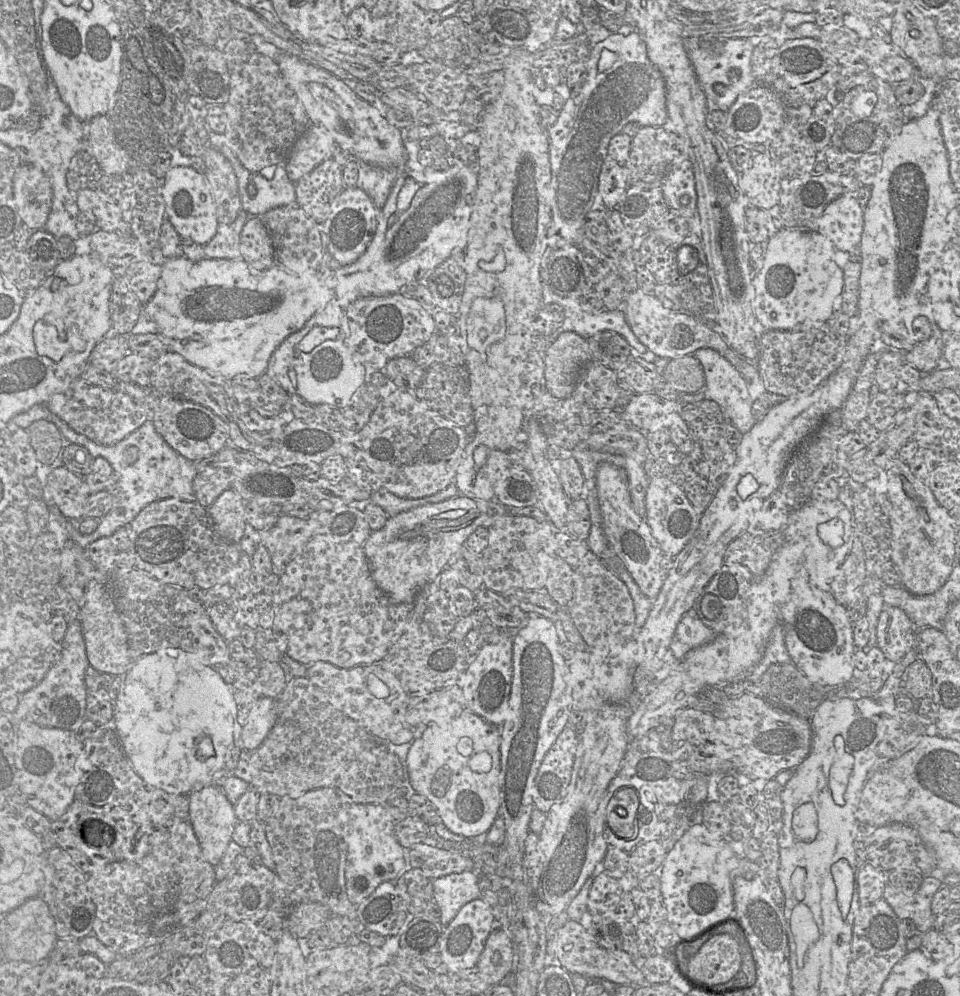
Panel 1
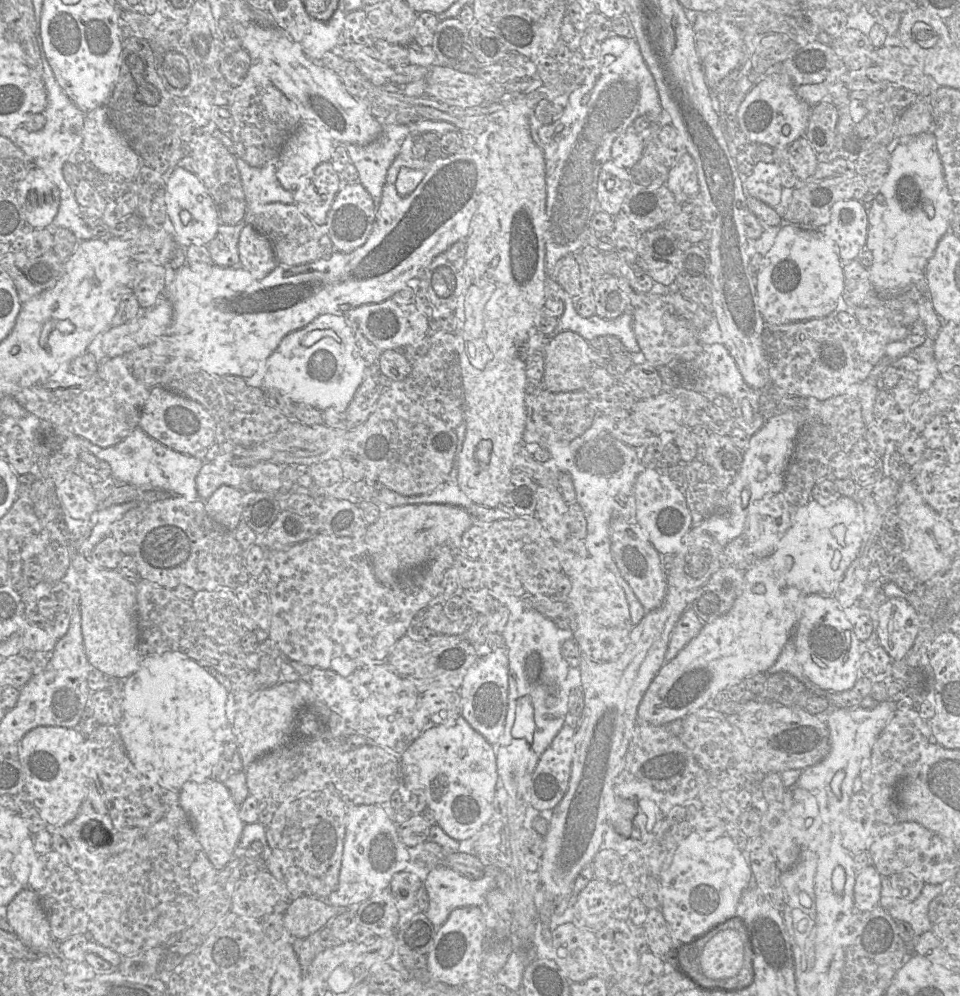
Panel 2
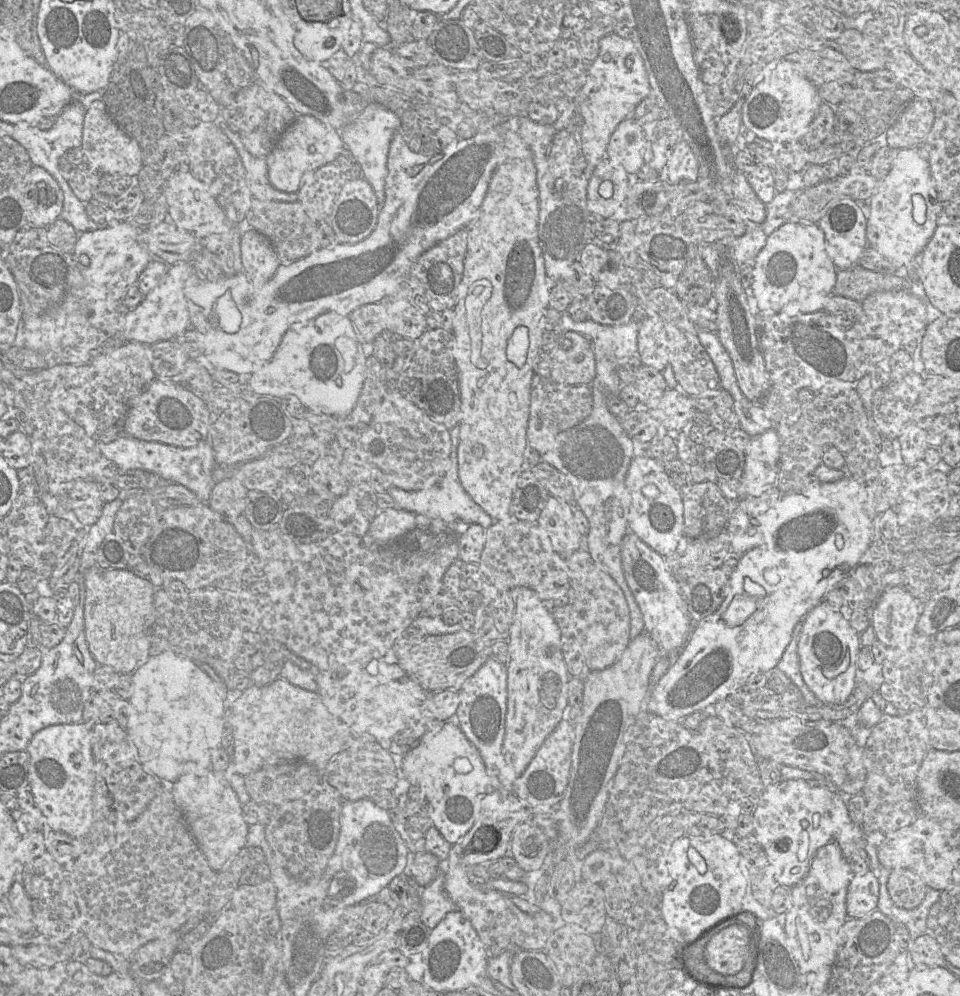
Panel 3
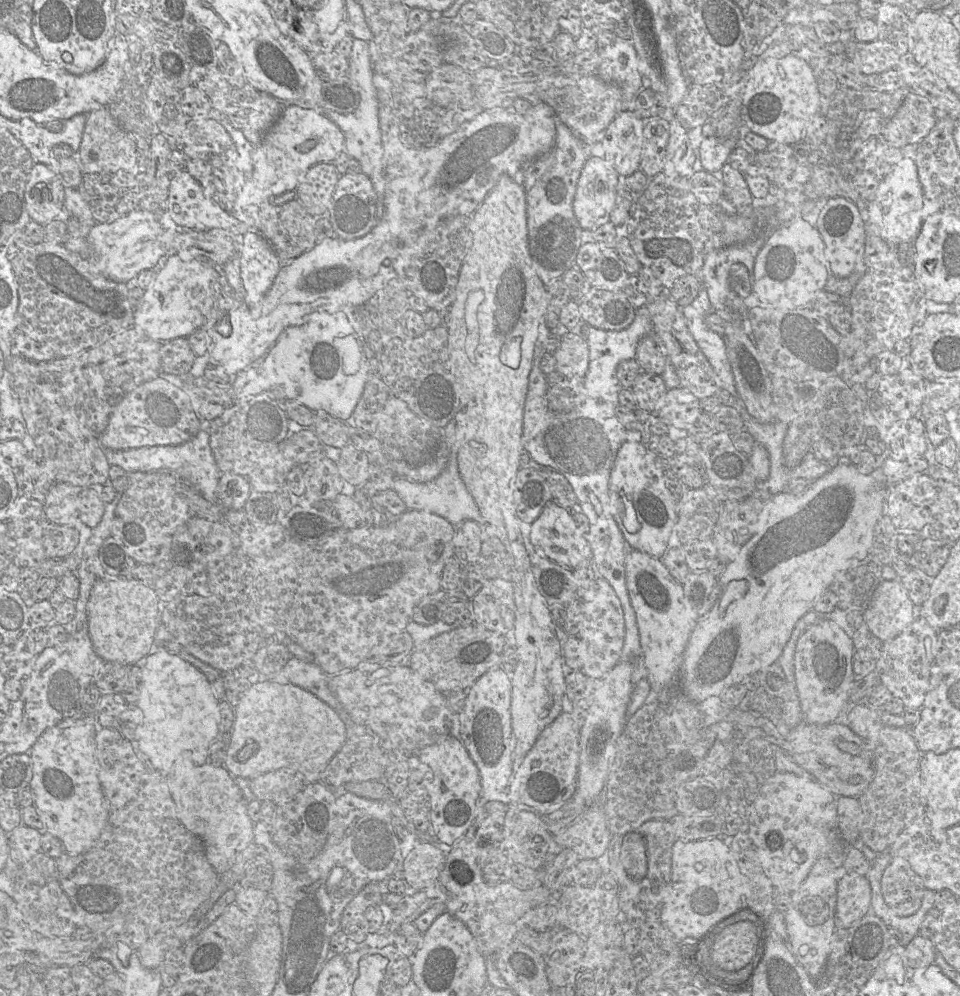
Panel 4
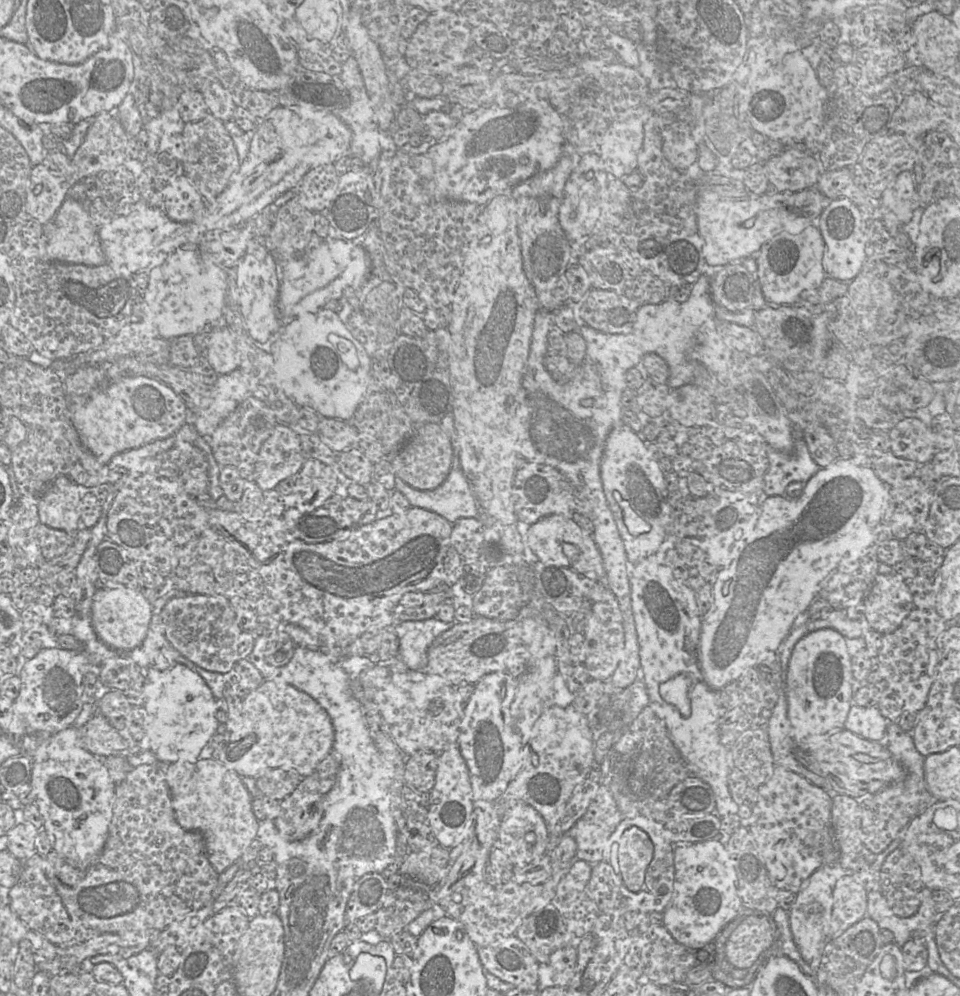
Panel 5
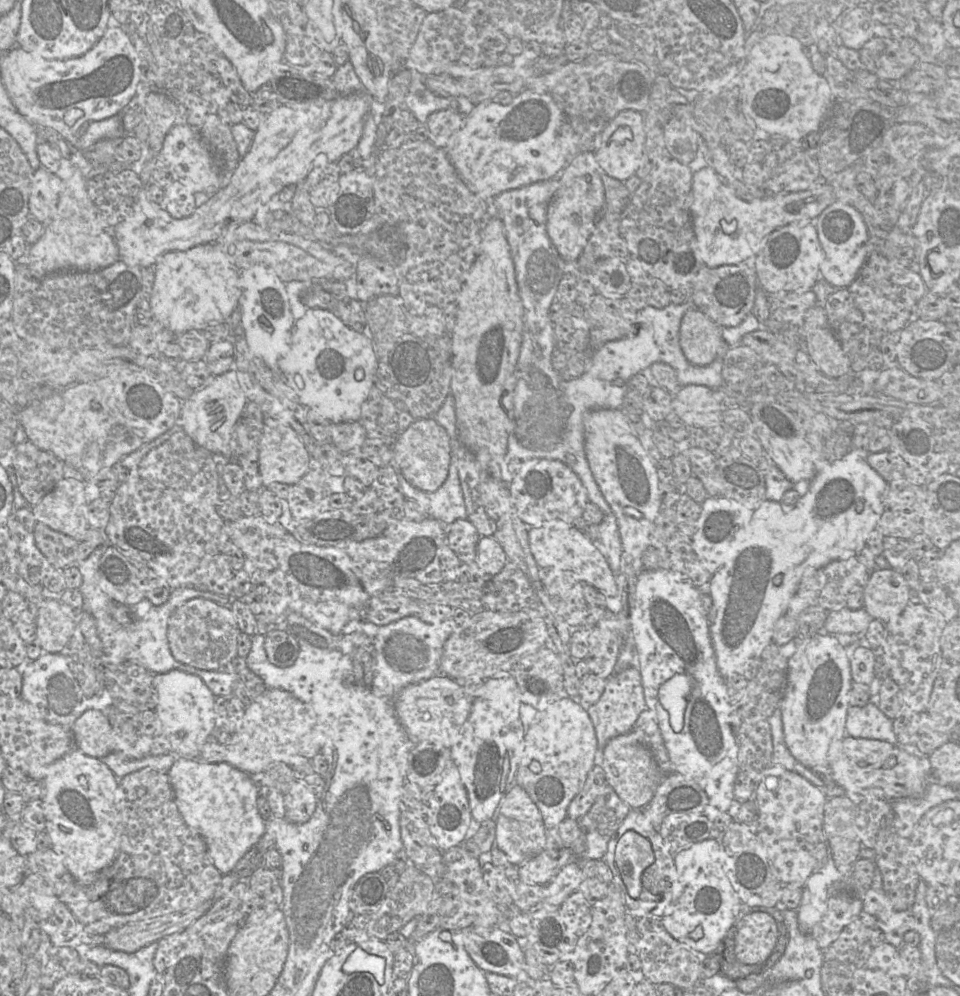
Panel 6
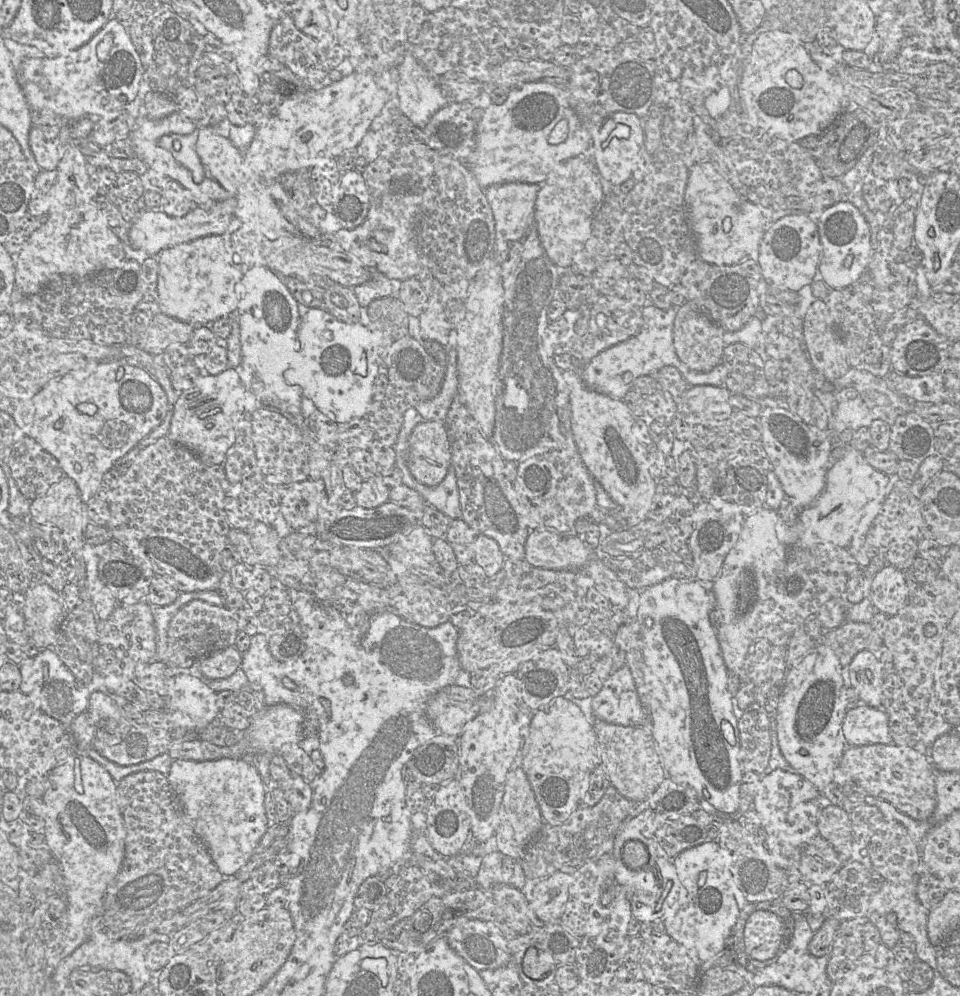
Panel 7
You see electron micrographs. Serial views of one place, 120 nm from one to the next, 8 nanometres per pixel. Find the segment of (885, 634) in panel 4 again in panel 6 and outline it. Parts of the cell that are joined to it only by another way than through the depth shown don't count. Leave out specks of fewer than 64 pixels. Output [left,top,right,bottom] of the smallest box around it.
[864,568,911,623]

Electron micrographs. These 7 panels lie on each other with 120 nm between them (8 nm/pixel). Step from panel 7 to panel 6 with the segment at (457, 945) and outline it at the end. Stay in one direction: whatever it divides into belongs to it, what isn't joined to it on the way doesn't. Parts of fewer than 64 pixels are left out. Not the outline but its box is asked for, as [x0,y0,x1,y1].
[464,927,526,978]

